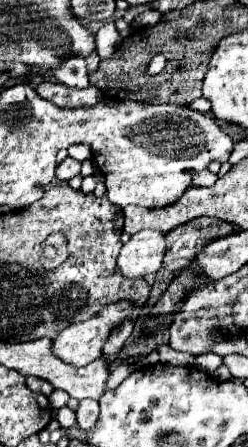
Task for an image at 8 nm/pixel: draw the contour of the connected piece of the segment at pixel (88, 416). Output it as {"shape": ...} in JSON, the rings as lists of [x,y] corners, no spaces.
{"shape":[[[81,400],[77,410],[75,410],[77,424],[85,430],[93,426],[93,422],[97,420],[97,414],[99,414],[99,404],[95,400]]]}

